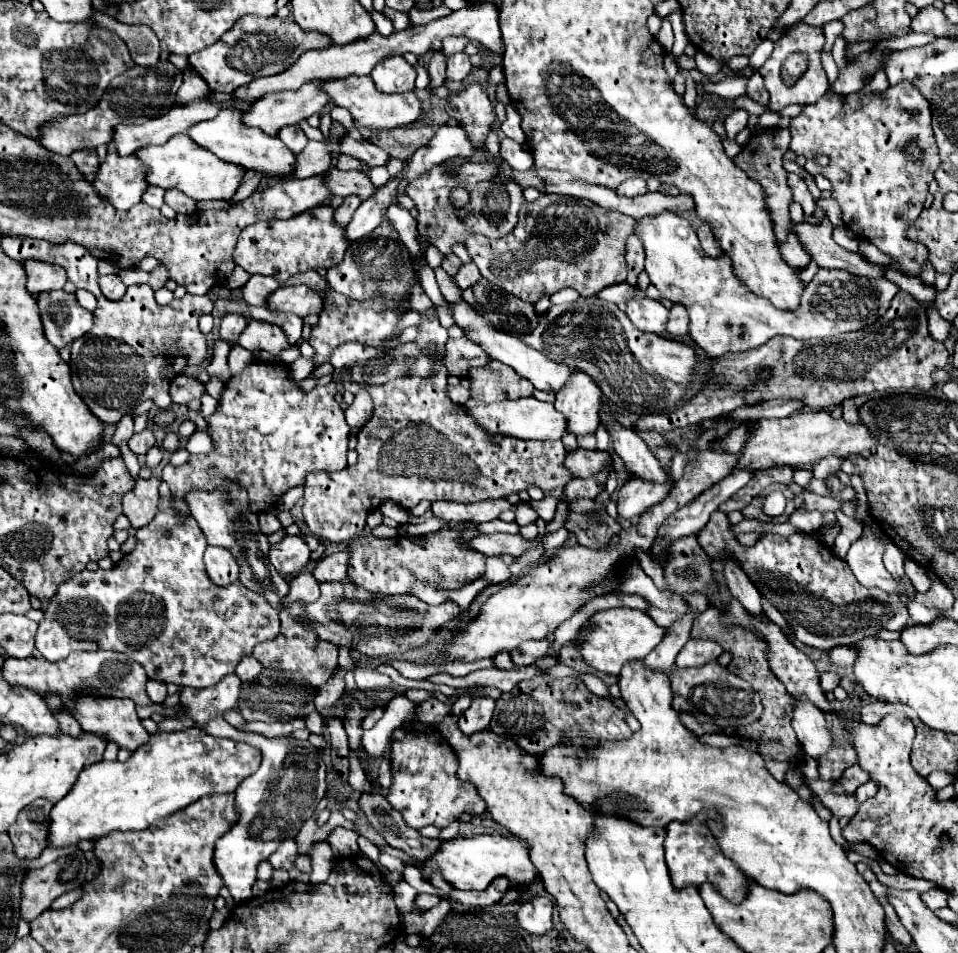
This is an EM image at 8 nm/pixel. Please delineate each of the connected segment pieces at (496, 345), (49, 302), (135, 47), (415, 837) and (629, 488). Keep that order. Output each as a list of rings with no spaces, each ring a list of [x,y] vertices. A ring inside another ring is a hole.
[[[461,301],[459,305],[455,305],[455,313],[453,313],[453,315],[455,315],[457,325],[461,325],[461,327],[465,327],[465,329],[471,331],[471,333],[469,333],[469,339],[479,341],[479,343],[483,345],[483,349],[487,349],[487,355],[489,355],[491,359],[497,359],[497,361],[501,361],[501,363],[513,367],[521,377],[529,379],[529,381],[535,385],[535,389],[547,391],[547,393],[555,393],[555,395],[557,395],[559,389],[563,389],[563,385],[565,385],[567,379],[571,377],[573,371],[571,371],[565,363],[551,361],[551,359],[547,359],[545,355],[541,355],[539,351],[527,347],[519,337],[507,335],[507,333],[495,329],[491,323],[483,321],[479,315],[475,315],[475,311],[473,311],[465,301]]]
[[[51,291],[37,295],[45,337],[57,349],[71,345],[83,337],[93,325],[93,313],[83,309],[75,295],[65,291]]]
[[[93,11],[93,19],[99,27],[112,30],[127,43],[131,59],[137,65],[151,67],[159,61],[159,39],[147,25],[125,25],[100,11]]]
[[[371,779],[371,791],[359,797],[359,811],[391,847],[411,853],[411,857],[429,857],[429,853],[435,853],[435,845],[439,845],[439,839],[425,839],[405,823],[401,813],[393,809],[381,793],[377,779]]]
[[[631,481],[631,485],[623,485],[617,495],[619,519],[641,517],[641,513],[651,509],[665,497],[667,485],[651,485],[649,481]]]

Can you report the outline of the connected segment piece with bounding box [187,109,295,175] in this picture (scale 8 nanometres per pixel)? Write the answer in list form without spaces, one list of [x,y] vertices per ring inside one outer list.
[[[223,109],[219,117],[211,121],[199,121],[187,129],[187,135],[199,143],[203,149],[209,149],[223,161],[231,161],[237,165],[243,165],[247,169],[255,169],[263,175],[287,175],[293,173],[295,167],[295,155],[275,137],[267,137],[265,133],[259,133],[259,129],[243,129],[239,125],[241,113],[235,113],[235,109]]]

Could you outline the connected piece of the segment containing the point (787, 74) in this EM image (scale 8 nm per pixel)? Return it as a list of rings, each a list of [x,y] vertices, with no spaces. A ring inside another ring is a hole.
[[[793,53],[783,63],[783,79],[787,79],[787,83],[791,83],[791,81],[795,81],[795,77],[799,77],[799,73],[803,73],[803,69],[807,69],[807,57],[803,57],[803,53],[801,55]]]

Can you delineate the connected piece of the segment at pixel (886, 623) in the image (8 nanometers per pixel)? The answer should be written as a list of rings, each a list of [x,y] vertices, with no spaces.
[[[715,511],[709,523],[699,531],[697,541],[711,559],[735,559],[759,593],[781,611],[793,627],[795,639],[801,643],[815,649],[833,649],[839,645],[853,645],[859,637],[877,635],[879,629],[901,631],[909,625],[907,607],[895,593],[889,593],[887,601],[847,599],[841,585],[845,561],[835,557],[831,547],[817,537],[807,537],[803,533],[791,533],[789,537],[763,535],[753,547],[745,547],[731,527],[727,515]]]

